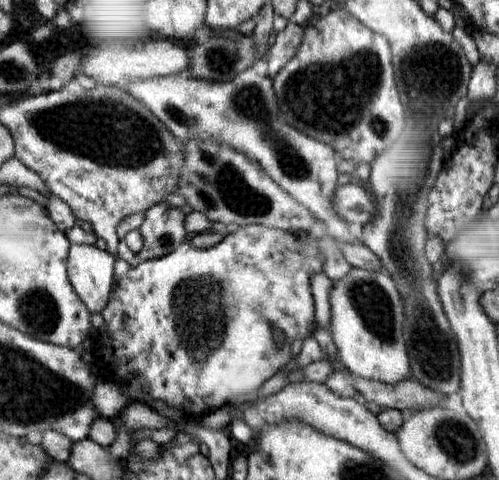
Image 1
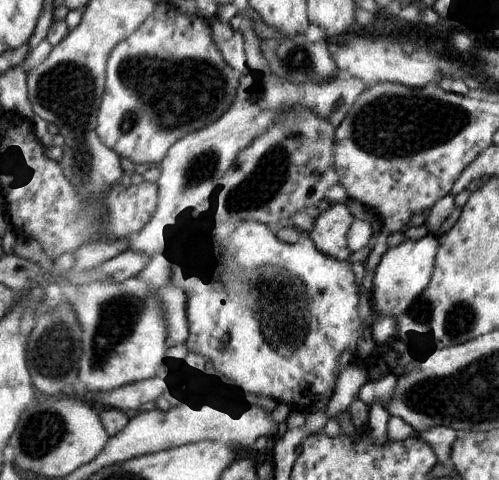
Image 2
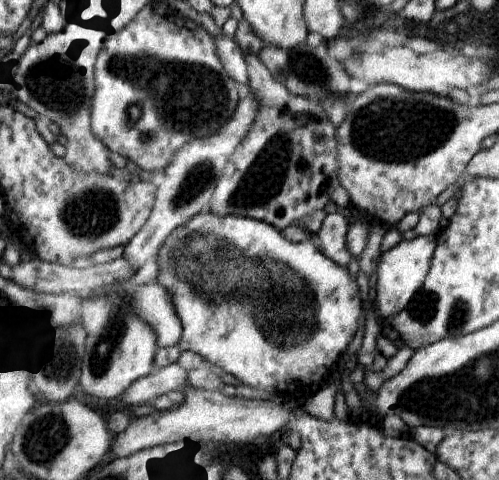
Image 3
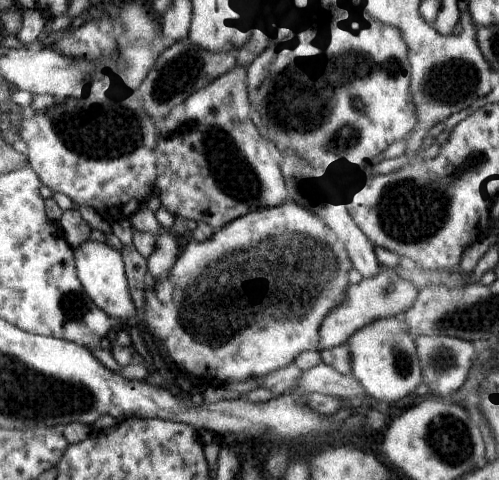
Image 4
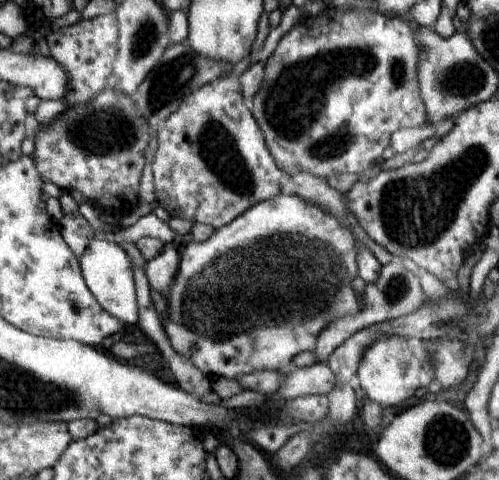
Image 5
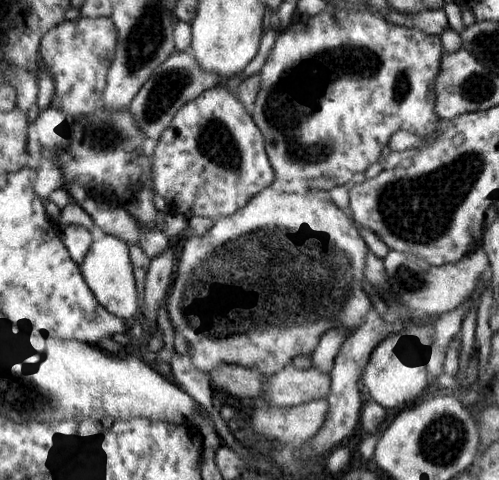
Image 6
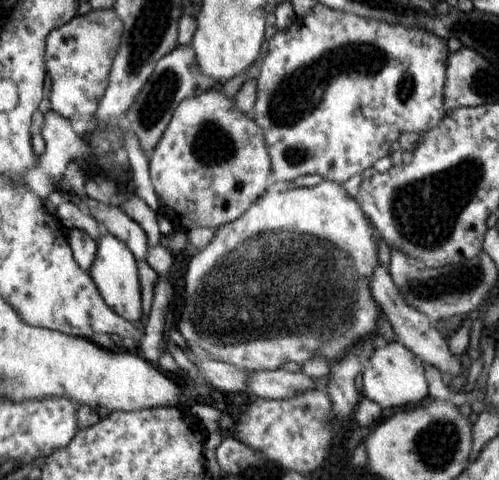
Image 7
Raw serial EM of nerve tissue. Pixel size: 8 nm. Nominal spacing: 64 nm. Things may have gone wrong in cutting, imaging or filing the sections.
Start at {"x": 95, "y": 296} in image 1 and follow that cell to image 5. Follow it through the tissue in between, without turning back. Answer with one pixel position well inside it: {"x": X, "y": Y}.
{"x": 106, "y": 269}

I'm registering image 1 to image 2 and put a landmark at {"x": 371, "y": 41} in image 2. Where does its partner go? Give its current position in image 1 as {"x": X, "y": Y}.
{"x": 134, "y": 43}

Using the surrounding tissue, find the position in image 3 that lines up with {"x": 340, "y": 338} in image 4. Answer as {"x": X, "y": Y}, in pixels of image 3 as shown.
{"x": 158, "y": 338}

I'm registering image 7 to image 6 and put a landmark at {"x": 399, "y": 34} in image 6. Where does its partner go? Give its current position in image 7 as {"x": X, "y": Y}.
{"x": 398, "y": 29}

